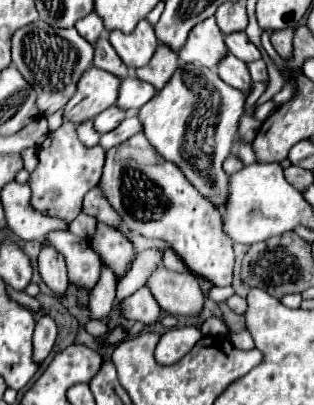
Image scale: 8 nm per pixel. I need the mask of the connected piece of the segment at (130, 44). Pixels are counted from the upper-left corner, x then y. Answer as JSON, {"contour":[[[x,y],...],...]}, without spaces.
{"contour":[[[140,20],[130,34],[110,30],[108,40],[128,68],[146,66],[150,62],[150,56],[154,56],[158,48],[158,42],[154,40],[154,28],[146,20]]]}

